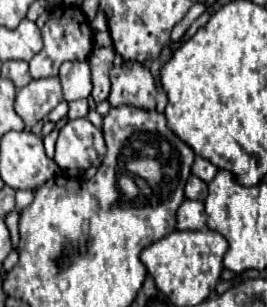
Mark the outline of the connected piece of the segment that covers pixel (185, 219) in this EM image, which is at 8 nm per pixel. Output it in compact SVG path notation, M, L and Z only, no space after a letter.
M184 200L178 208L178 228L180 230L202 230L206 226L204 204L198 200Z

